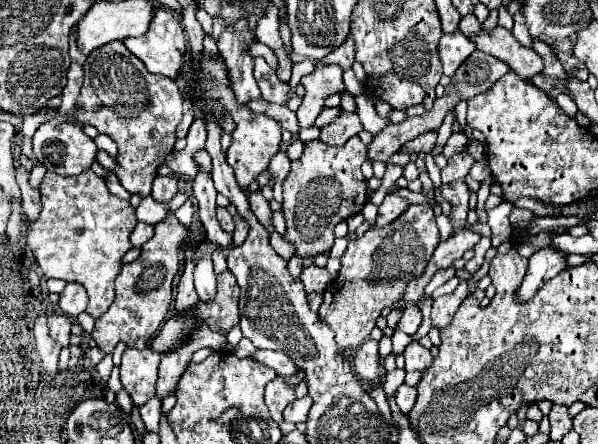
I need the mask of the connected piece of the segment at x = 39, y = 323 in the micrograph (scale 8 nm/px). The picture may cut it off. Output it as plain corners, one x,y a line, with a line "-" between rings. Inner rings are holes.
40,315
34,325
34,335
36,335
36,349
42,359
42,367
46,373
56,375
58,373
58,355
60,355
60,343
54,343
48,335
48,325
46,325
46,315

